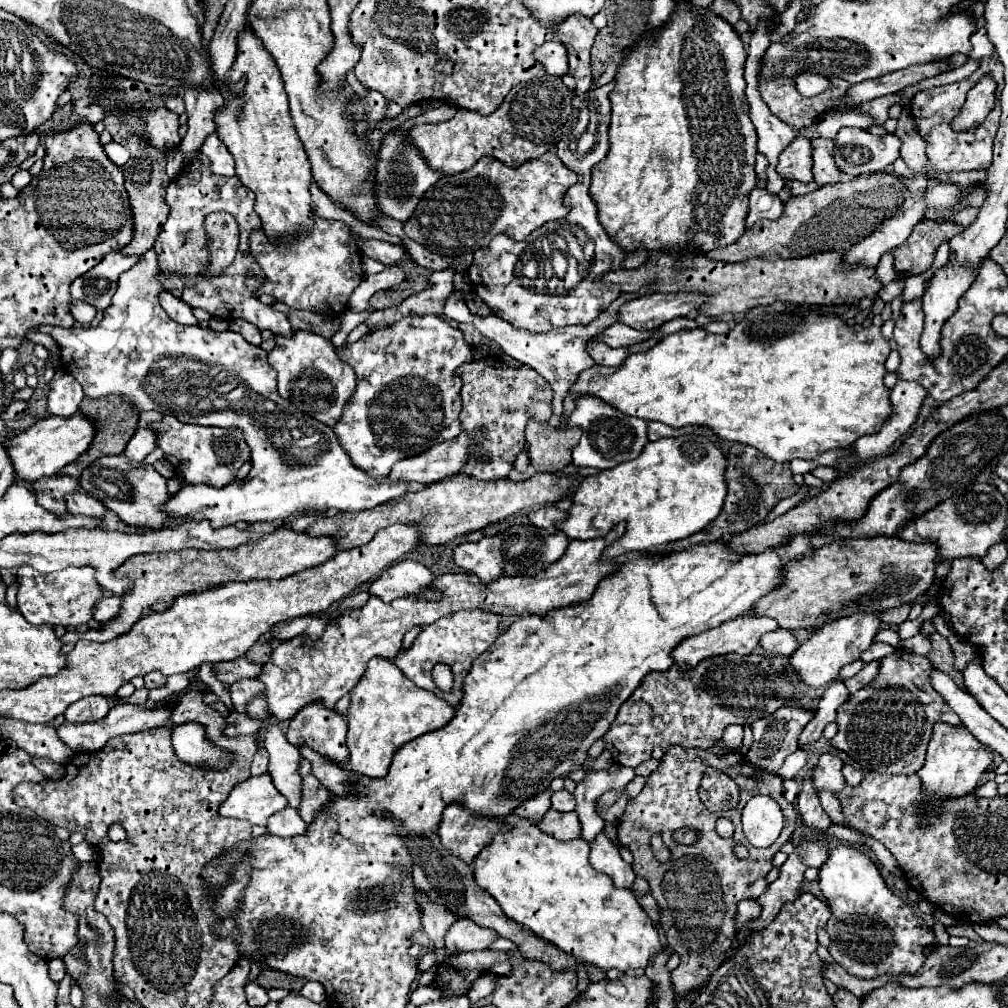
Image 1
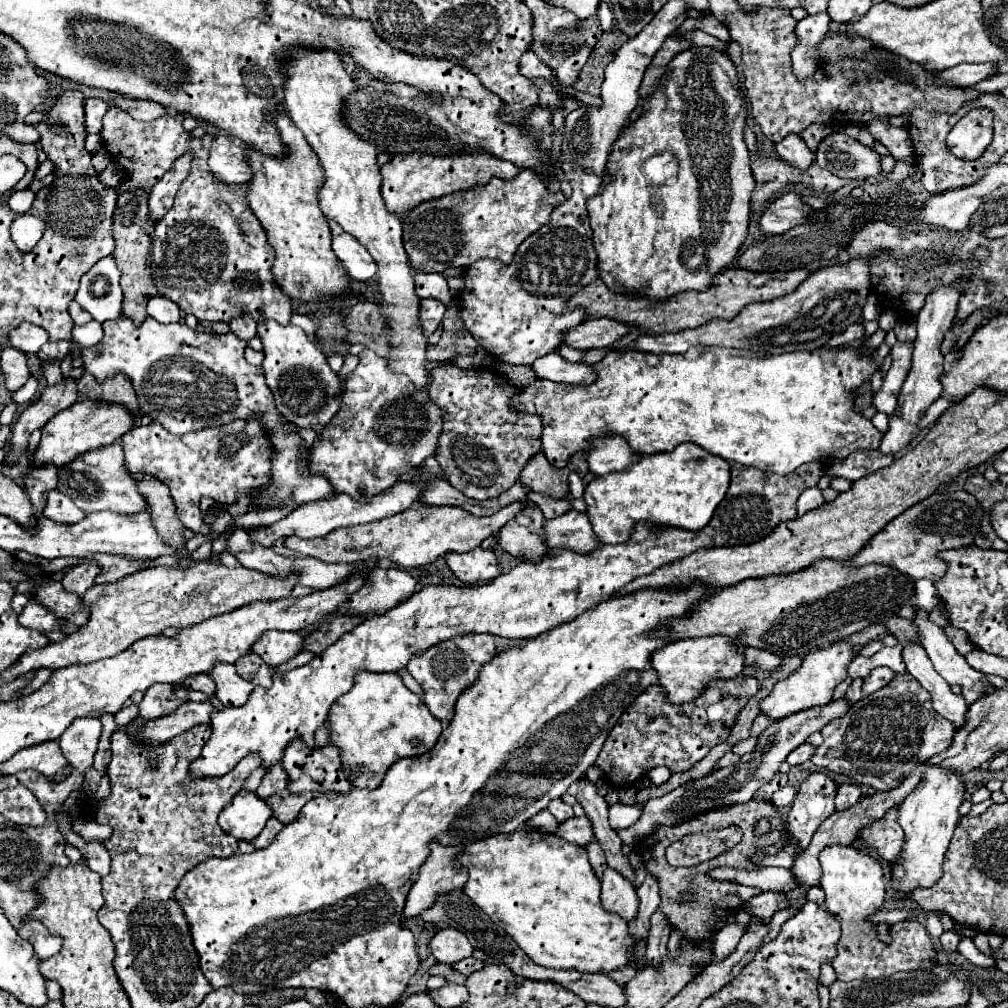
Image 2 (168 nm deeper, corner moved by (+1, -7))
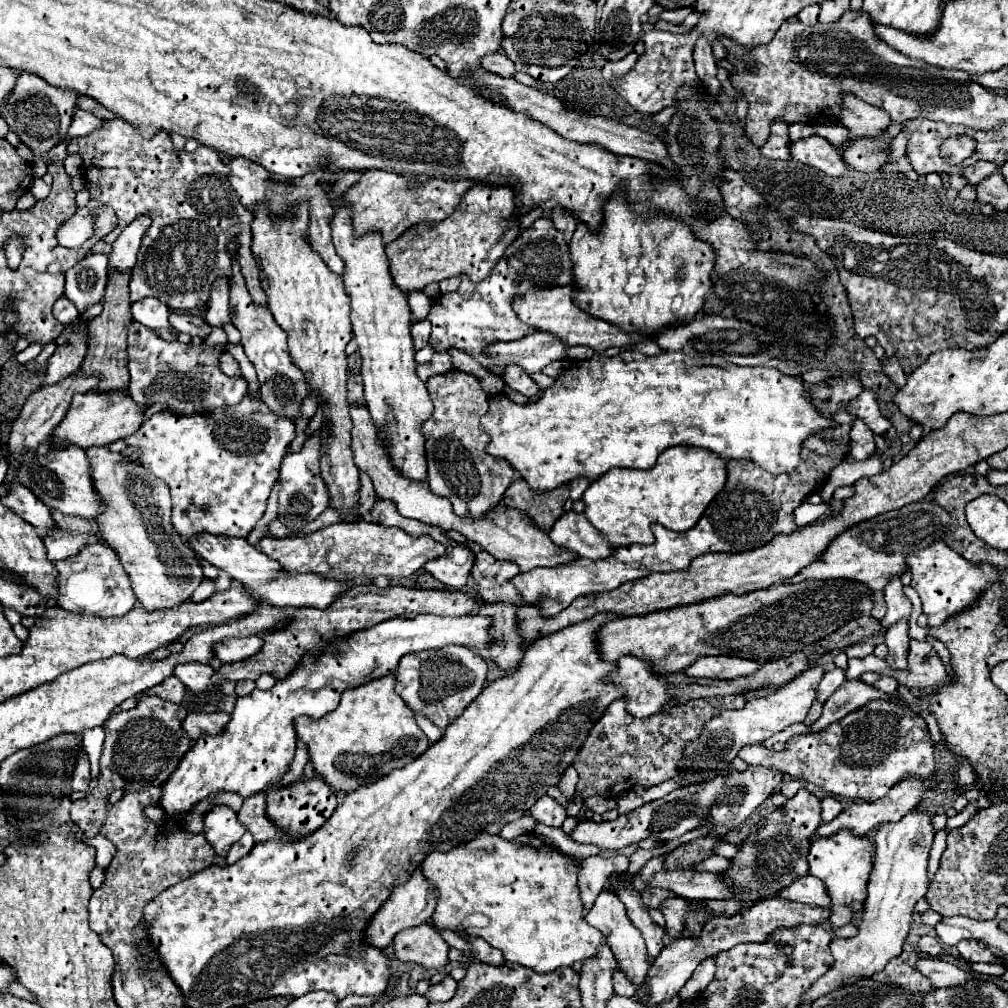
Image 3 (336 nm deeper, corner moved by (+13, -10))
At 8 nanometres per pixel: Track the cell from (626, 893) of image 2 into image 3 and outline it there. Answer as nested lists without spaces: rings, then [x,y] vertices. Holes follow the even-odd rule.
[[[602,890],[594,902],[594,906],[588,910],[586,914],[586,922],[592,924],[594,928],[598,928],[602,934],[608,936],[608,946],[612,948],[620,968],[628,974],[628,978],[634,982],[636,990],[640,988],[640,982],[644,980],[648,968],[650,968],[650,962],[646,958],[646,946],[644,946],[644,938],[640,934],[640,930],[630,922],[628,914],[626,914],[626,906],[620,902],[620,898],[616,898],[614,892],[610,890]]]

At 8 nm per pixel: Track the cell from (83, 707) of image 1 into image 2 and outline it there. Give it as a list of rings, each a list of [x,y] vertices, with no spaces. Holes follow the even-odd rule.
[[[96,717],[76,719],[76,723],[72,723],[72,727],[68,727],[68,731],[64,731],[64,735],[60,737],[62,755],[80,773],[86,773],[92,767],[100,731],[102,723]]]

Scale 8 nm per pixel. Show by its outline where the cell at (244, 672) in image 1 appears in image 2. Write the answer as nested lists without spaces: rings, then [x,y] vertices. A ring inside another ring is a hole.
[[[206,673],[192,675],[192,677],[184,679],[184,681],[182,681],[182,685],[184,685],[186,689],[202,691],[202,693],[206,693],[206,695],[212,695],[212,693],[214,693],[214,689],[216,689],[216,685],[212,683],[212,679],[208,679],[208,675],[206,675]]]

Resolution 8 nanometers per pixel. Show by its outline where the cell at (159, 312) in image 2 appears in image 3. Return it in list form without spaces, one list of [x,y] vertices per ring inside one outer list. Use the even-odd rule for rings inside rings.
[[[142,298],[140,302],[132,304],[132,316],[136,322],[148,326],[148,328],[168,328],[170,330],[170,310],[164,306],[164,302],[156,298]]]

